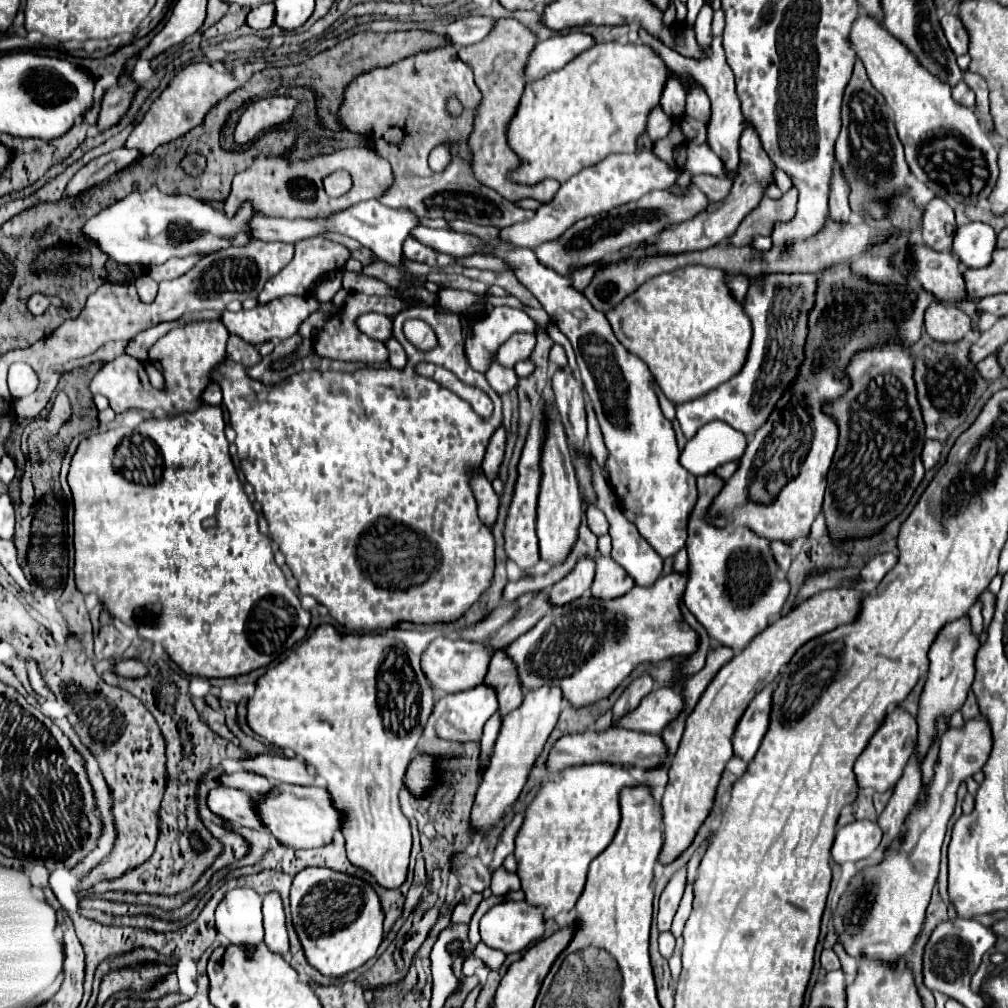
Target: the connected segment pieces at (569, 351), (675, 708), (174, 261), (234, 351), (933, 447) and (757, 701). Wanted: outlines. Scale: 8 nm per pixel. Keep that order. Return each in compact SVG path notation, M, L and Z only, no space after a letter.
M550 322L545 326L546 331L548 335L551 337L551 339L554 341L554 343L558 343L563 346L567 358L568 358L568 367L569 369L576 375L578 365L576 361L575 352L567 339L567 337L557 328L557 325L555 322Z
M655 688L647 694L639 708L617 720L615 728L659 734L683 710L683 700L673 688Z
M187 256L187 258L171 258L161 266L153 266L149 268L147 276L151 276L155 282L163 282L163 280L173 280L183 276L189 268L193 268L193 264L199 260L199 256Z
M235 334L229 336L227 356L243 366L253 366L253 364L261 362L261 354L257 352L257 348L253 344L247 344L241 336L235 336Z
M925 440L923 452L921 452L921 460L923 460L925 470L933 468L939 462L939 454L941 454L941 442L937 442L937 440Z
M775 682L765 686L749 704L743 718L737 724L735 736L733 736L733 752L741 760L749 762L767 734L769 728L769 716L771 716L771 692L775 692Z

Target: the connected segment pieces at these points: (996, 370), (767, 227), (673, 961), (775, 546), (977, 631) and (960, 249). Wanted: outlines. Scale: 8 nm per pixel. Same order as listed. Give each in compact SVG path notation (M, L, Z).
M993 354L993 356L987 356L985 360L981 360L981 362L977 364L977 368L979 368L979 376L983 376L987 382L993 382L995 378L1001 376L1001 366L997 364L995 354Z
M795 186L789 192L785 192L779 200L771 200L765 196L763 202L759 202L759 208L755 208L755 212L749 212L743 218L737 232L727 242L735 246L745 246L751 242L751 238L759 234L769 236L773 222L787 222L795 216L795 204L797 204Z
M677 938L677 944L675 944L675 950L673 950L673 956L669 958L669 966L671 966L671 972L673 972L673 978L675 978L675 980L677 980L679 970L681 970L681 946L683 946L683 938Z
M773 540L771 550L773 550L773 556L775 556L779 568L789 570L789 566L791 566L791 544L779 544L779 540Z
M976 602L976 604L974 604L970 608L970 611L968 611L968 614L971 618L972 632L977 636L977 638L980 637L984 626L981 608L982 608L981 602Z
M965 222L959 224L953 236L953 246L951 252L953 256L967 268L981 268L991 262L991 252L995 250L995 230L989 224L983 222Z

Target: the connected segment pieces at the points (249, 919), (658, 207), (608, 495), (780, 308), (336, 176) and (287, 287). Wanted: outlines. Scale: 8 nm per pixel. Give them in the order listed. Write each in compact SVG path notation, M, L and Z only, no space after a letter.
M251 888L227 892L215 910L215 926L229 944L245 948L251 960L253 950L263 942L261 896Z
M691 186L685 196L675 196L675 194L669 194L667 190L661 190L661 192L655 190L655 192L649 192L647 196L643 196L641 200L627 202L609 212L601 212L599 216L587 216L587 218L575 222L567 232L563 232L563 236L537 246L533 252L541 264L567 276L581 266L599 262L603 258L615 258L615 252L619 252L621 248L635 246L641 240L653 238L663 228L667 228L671 224L679 224L683 220L693 218L695 214L705 210L707 204L709 204L709 200L695 186Z
M591 456L591 460L589 460L589 464L591 464L591 484L593 484L595 496L597 496L595 506L597 506L597 508L607 516L607 520L609 520L609 536L613 538L611 556L615 558L617 564L621 564L621 566L627 570L627 574L631 574L631 578L635 580L637 586L651 586L651 584L655 584L655 580L661 576L663 560L661 560L659 554L639 536L637 528L625 518L625 514L623 514L621 508L617 506L617 498L615 498L613 490L611 490L609 484L605 482L605 478L603 478L603 474L601 474L601 468L599 468L599 464L597 464L597 460L595 460L593 456Z
M769 274L759 286L751 286L743 312L753 324L753 338L743 368L723 386L677 406L677 420L687 438L693 438L697 428L721 420L743 432L753 434L767 420L785 386L795 378L797 366L803 360L803 342L807 336L807 314L813 306L817 278L811 274Z
M335 170L333 174L329 174L323 180L323 184L325 184L325 192L329 196L335 196L337 198L337 196L343 196L343 194L347 194L351 190L351 176L349 172Z
M307 238L301 240L299 244L295 244L295 256L291 260L291 264L287 264L287 268L283 268L279 274L275 274L263 288L263 292L259 294L259 304L265 304L273 298L279 296L289 296L289 294L299 294L299 296L307 296L313 292L315 282L325 274L325 272L333 272L333 270L341 270L345 266L345 262L349 260L349 250L337 242L325 240L325 238Z

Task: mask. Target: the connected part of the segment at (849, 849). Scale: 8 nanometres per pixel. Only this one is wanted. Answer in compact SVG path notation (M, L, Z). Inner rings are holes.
M855 820L843 828L839 828L831 856L837 864L857 862L869 858L881 844L881 828L871 820Z

